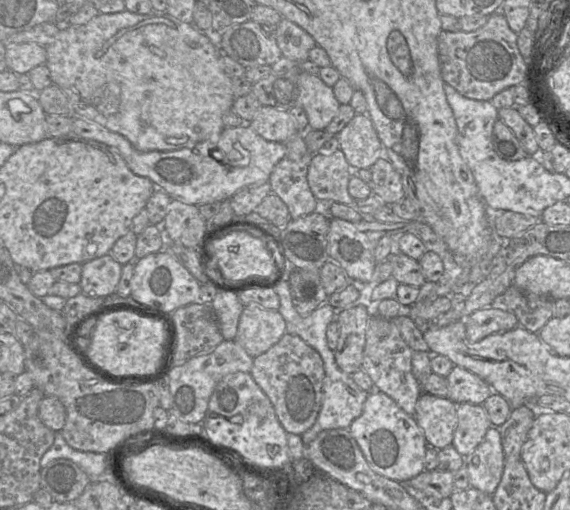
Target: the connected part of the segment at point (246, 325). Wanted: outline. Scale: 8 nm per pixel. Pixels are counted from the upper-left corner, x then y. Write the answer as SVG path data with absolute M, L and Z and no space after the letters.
M245 306L235 341L253 358L275 345L286 332L286 323L278 310Z

